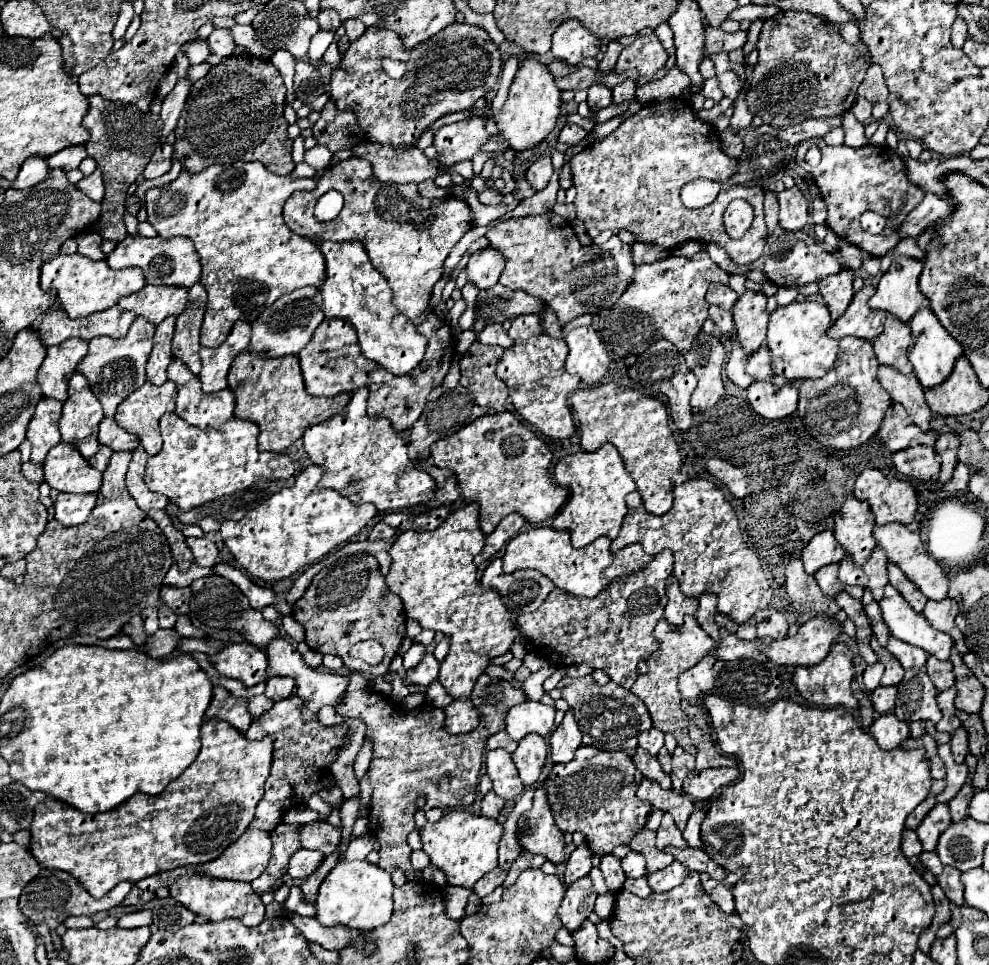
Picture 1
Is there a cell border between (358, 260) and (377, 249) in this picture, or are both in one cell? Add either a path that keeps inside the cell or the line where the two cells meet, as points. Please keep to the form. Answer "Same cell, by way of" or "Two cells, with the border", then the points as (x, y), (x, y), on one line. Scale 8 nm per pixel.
Two cells, with the border (316, 241), (359, 241), (361, 244), (364, 244), (374, 269), (377, 269), (388, 280), (392, 290), (392, 303), (408, 319), (412, 320)

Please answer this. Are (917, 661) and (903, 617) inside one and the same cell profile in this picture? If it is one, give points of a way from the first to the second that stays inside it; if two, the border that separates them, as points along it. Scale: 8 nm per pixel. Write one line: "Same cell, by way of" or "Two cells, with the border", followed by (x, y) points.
Two cells, with the border (891, 636), (904, 641), (904, 643), (920, 647), (927, 654)

